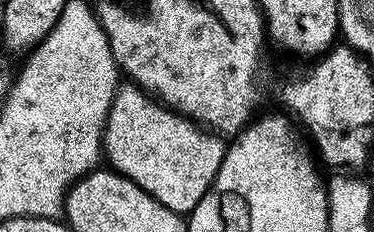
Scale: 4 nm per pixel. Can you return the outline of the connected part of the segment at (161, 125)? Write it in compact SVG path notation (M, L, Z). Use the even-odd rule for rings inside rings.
M133 83L123 84L118 92L114 94L114 102L112 103L110 114L106 120L106 129L102 132L102 152L105 160L110 160L109 168L113 170L113 172L121 173L122 176L127 177L129 181L136 182L144 192L148 195L152 195L161 205L168 207L171 211L179 215L189 215L200 203L200 199L203 195L210 190L210 184L214 182L214 176L218 174L218 168L226 154L226 146L227 142L223 140L219 134L191 121L189 117L163 105L161 101L147 95L145 91L139 89L138 86Z

